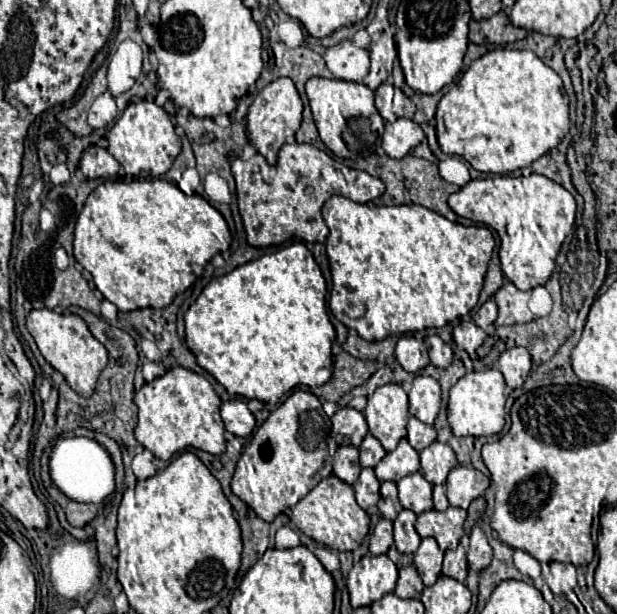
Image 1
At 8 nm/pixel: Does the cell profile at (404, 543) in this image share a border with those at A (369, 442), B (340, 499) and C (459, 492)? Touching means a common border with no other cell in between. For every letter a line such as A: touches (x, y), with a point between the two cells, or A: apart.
A: apart
B: apart
C: apart

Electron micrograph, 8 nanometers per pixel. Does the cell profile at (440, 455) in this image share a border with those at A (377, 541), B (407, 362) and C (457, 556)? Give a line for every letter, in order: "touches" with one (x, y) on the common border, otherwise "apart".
A: apart
B: apart
C: apart

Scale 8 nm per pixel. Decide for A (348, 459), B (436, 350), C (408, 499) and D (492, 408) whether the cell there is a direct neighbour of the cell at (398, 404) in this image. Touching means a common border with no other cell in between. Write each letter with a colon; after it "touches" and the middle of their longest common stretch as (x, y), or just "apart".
A: apart
B: apart
C: apart
D: apart

